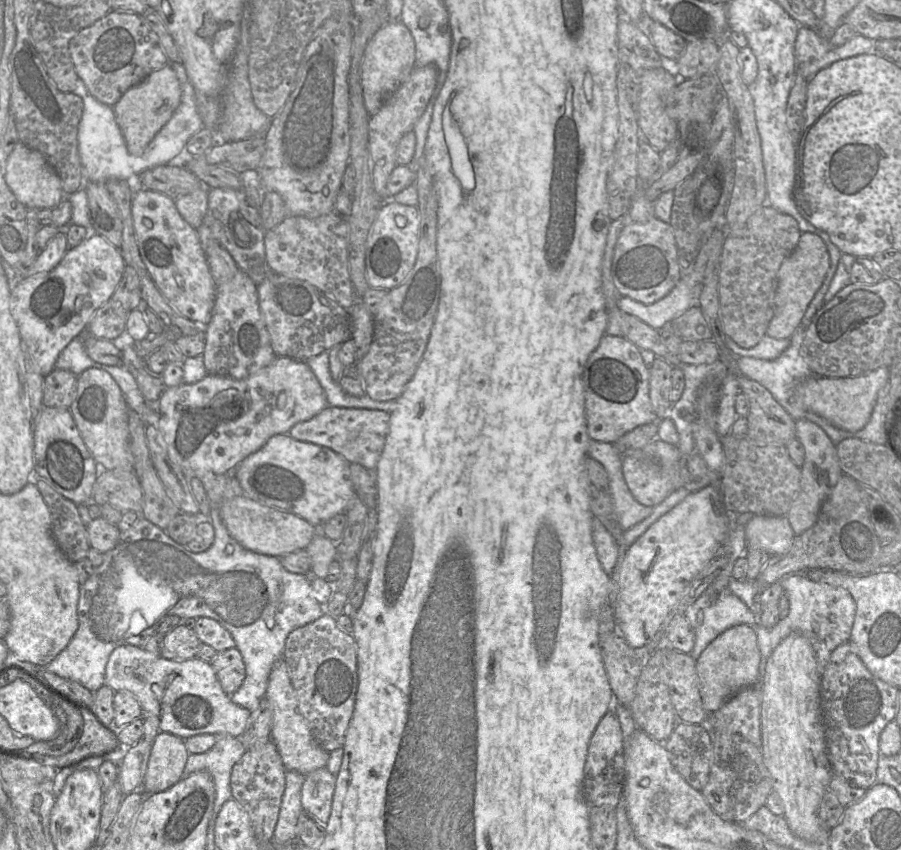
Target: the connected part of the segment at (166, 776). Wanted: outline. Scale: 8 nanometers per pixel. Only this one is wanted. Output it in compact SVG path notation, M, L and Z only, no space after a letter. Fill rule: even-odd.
M159 732L152 742L142 788L144 795L167 790L181 778L189 752L183 739Z

